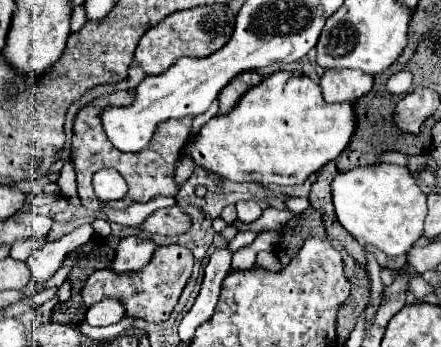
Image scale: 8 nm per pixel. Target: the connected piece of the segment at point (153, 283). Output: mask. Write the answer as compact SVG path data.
M172 244L172 246L158 246L156 252L152 254L150 264L138 276L118 276L112 268L104 268L94 272L84 288L82 288L82 298L86 306L92 306L104 298L116 298L126 306L126 316L142 318L148 322L164 322L168 320L170 312L174 310L190 274L192 274L192 252L184 246Z

